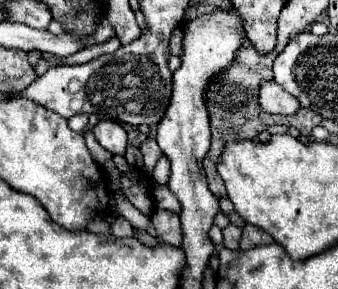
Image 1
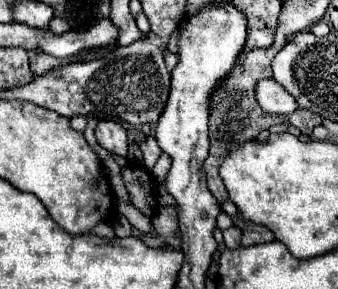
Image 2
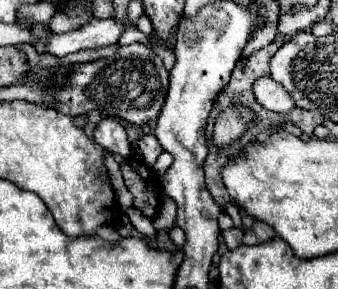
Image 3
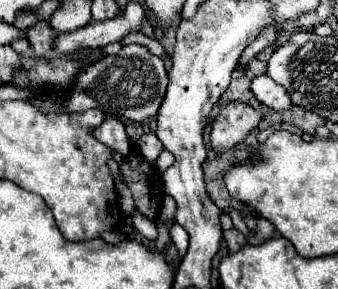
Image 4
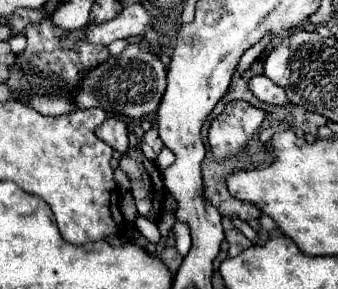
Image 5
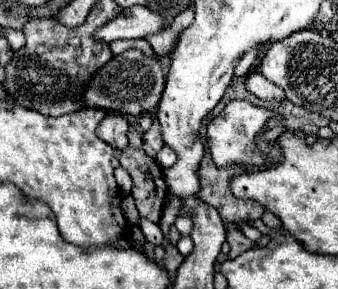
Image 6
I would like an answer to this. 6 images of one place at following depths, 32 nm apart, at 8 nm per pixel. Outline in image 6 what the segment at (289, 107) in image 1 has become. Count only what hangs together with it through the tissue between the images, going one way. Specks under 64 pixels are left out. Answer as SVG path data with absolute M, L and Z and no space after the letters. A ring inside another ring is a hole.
M252 70L248 76L246 76L246 88L248 92L252 92L254 96L258 96L260 100L282 100L284 98L284 90L278 88L276 84L268 82L260 72Z

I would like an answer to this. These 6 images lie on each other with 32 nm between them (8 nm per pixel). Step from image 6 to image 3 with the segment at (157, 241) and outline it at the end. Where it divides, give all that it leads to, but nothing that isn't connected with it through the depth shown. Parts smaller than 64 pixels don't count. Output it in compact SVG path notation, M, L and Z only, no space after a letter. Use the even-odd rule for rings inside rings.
M130 208L126 214L128 214L132 226L134 226L142 236L146 236L146 238L154 238L154 236L156 236L156 228L154 228L154 224L152 224L150 218L144 218L136 208Z

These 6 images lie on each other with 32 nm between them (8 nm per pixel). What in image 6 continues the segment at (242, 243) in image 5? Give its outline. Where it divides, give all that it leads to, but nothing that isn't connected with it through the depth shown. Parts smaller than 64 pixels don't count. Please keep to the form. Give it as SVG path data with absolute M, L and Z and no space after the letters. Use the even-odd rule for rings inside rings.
M230 228L228 230L228 244L230 244L230 256L238 256L238 254L242 254L244 250L248 250L248 248L252 248L254 246L254 242L252 240L248 240L238 228Z

